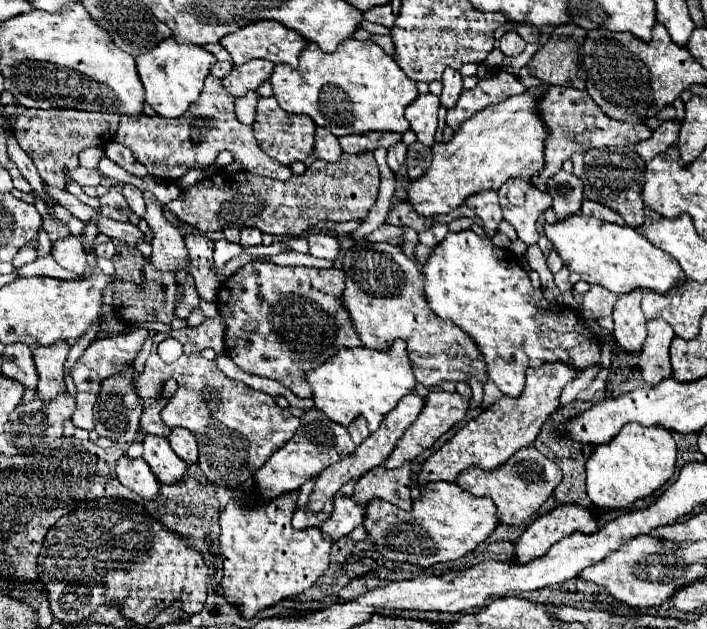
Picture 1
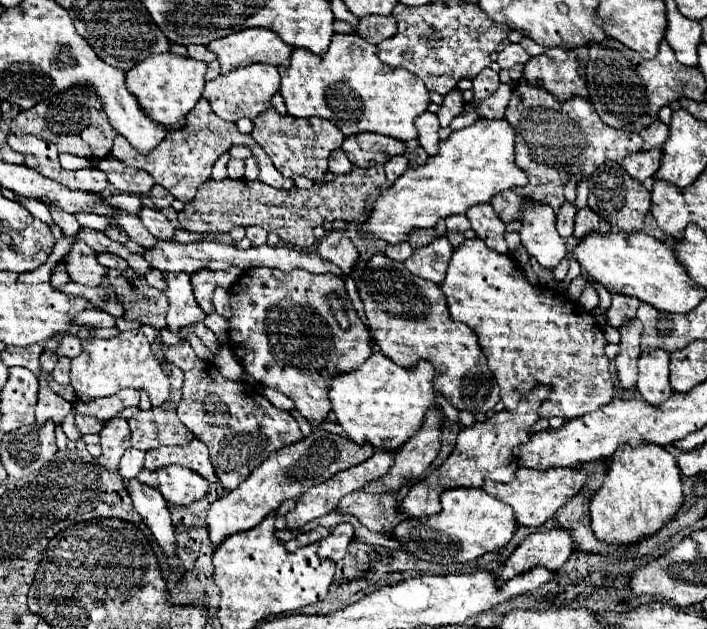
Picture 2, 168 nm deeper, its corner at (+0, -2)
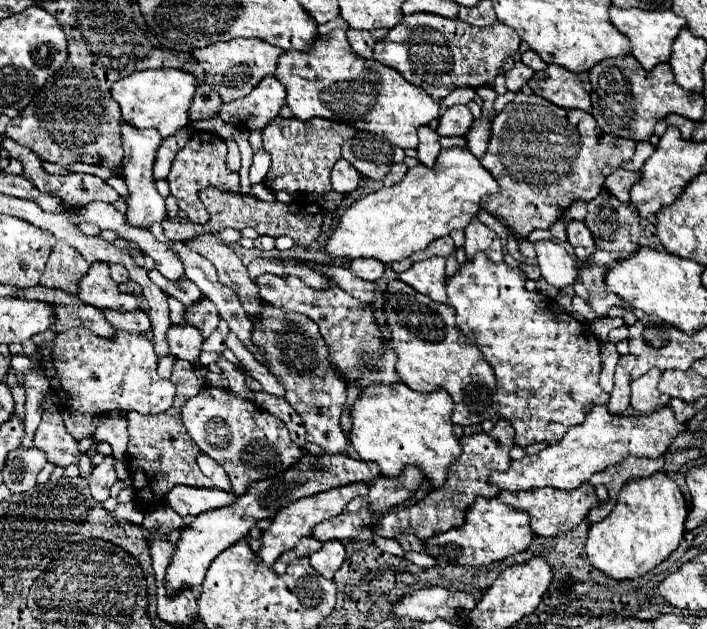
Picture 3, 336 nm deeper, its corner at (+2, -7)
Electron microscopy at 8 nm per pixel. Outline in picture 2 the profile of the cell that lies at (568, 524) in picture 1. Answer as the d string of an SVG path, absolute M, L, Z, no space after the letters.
M552 529L544 533L530 533L520 547L504 563L498 581L504 583L516 575L522 575L534 567L546 567L558 571L564 561L572 555L572 537L570 531Z

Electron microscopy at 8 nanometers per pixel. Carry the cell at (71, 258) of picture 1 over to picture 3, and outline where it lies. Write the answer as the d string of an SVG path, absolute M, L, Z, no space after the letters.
M94 262L88 272L82 276L78 282L78 294L82 302L92 304L96 308L112 308L112 310L138 310L144 308L140 300L132 294L122 294L118 292L116 282L110 278L108 264L104 262Z

